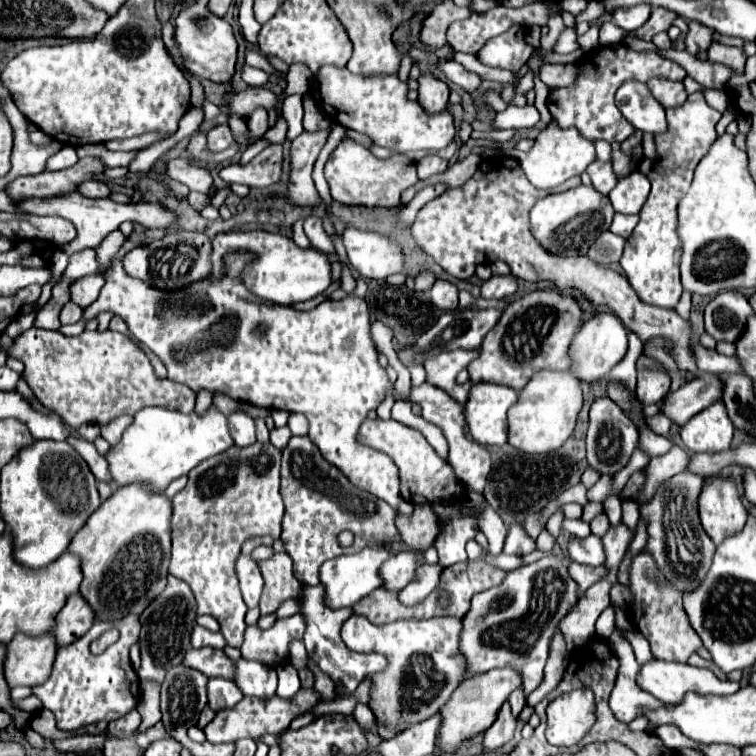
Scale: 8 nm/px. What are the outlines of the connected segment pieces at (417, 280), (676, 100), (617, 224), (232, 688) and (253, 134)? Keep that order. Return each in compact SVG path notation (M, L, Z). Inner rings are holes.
M422 271L422 273L416 273L416 277L414 277L414 287L416 287L418 291L426 291L426 289L430 289L430 287L434 285L434 281L436 281L436 277L434 277L432 271Z
M650 81L650 93L654 95L654 99L664 107L664 109L670 109L670 107L680 107L684 105L686 101L686 91L684 91L684 85L682 83L674 83L674 81Z
M616 213L610 231L616 233L616 235L620 235L620 237L624 237L624 239L628 239L628 237L632 235L636 223L638 223L638 215L624 215L624 213Z
M208 679L208 705L214 711L230 709L242 701L242 691L230 679Z
M258 107L255 111L252 111L252 113L246 117L246 123L248 131L250 131L250 139L252 139L252 141L260 139L269 129L266 109L260 109L260 107Z

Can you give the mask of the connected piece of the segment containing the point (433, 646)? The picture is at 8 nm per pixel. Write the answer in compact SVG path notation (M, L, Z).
M352 615L342 625L342 641L346 643L348 649L356 649L356 651L364 651L364 653L378 651L378 653L384 653L388 659L388 665L384 671L370 673L364 679L364 681L370 681L368 705L380 723L396 729L396 733L402 733L410 725L432 717L450 699L452 691L458 687L458 683L464 677L464 661L462 661L462 655L458 653L460 629L462 629L462 623L458 617L434 617L434 619L426 619L426 621L402 619L402 621L394 621L394 623L386 623L386 625L374 625L364 615Z

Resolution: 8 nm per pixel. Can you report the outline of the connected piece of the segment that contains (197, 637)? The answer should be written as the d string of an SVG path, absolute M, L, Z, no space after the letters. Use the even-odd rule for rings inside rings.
M196 623L194 629L192 629L190 641L192 641L192 647L196 647L196 649L198 649L198 647L214 647L214 649L222 649L222 647L226 645L222 633L214 633L214 631L210 631L210 629L204 629L204 627L200 627L198 623Z

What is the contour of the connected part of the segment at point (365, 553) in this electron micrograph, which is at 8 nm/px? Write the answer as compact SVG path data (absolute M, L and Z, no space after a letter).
M384 543L384 545L378 545L378 547L364 547L362 551L358 551L354 555L340 555L340 557L334 557L334 559L326 561L322 565L322 569L320 569L320 581L326 587L328 605L334 605L334 609L338 609L338 607L352 607L362 597L366 597L372 591L376 591L382 585L380 567L390 555L394 555L394 553Z

